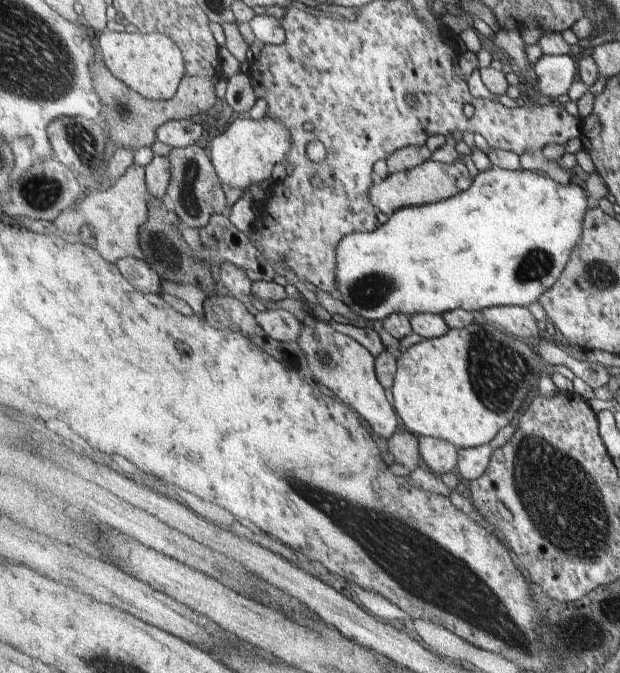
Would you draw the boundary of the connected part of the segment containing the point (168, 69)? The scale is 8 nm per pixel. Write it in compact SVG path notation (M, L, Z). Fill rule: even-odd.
M105 30L98 34L98 45L107 68L141 96L167 101L177 94L185 78L181 47L163 33L119 33Z

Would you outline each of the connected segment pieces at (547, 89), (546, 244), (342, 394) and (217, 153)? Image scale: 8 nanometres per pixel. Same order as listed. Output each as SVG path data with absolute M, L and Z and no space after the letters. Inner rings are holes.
M542 55L533 70L536 74L536 86L547 98L567 96L569 88L579 77L578 59L575 55Z
M493 164L489 168L478 172L473 186L461 192L457 196L447 200L426 204L423 206L408 206L398 210L388 217L388 221L379 225L375 232L361 232L361 234L349 234L344 238L339 248L337 248L337 278L341 278L341 286L337 291L338 297L351 310L355 312L355 317L362 317L369 320L382 320L392 317L393 314L401 313L411 317L419 313L443 314L447 310L462 308L466 311L485 310L491 307L500 306L524 306L527 307L533 302L540 300L557 281L560 280L561 273L569 262L573 250L584 237L585 216L589 212L587 208L587 193L581 177L575 177L569 184L559 184L553 180L553 176L548 176L545 171L541 173L535 170L505 170Z
M319 320L315 323L305 323L301 336L296 341L315 378L339 399L348 403L360 415L360 418L365 418L365 422L377 436L389 441L401 428L401 420L393 402L387 400L385 387L377 376L376 358L373 354L351 336L337 332Z
M268 113L259 119L243 115L234 121L223 133L213 139L210 144L210 158L223 186L233 186L248 190L253 184L261 184L263 180L271 178L273 166L284 164L292 149L292 135L289 128L271 118Z

